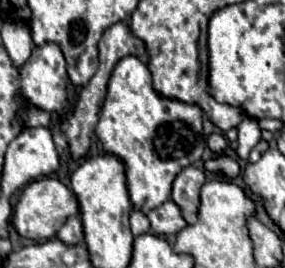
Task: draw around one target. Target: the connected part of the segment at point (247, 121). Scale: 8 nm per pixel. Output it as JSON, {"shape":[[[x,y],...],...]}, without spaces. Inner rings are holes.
{"shape":[[[245,117],[243,123],[239,123],[239,147],[237,147],[237,155],[241,159],[247,159],[249,157],[249,151],[261,141],[261,129],[257,125],[257,119],[251,119],[251,117]]]}

